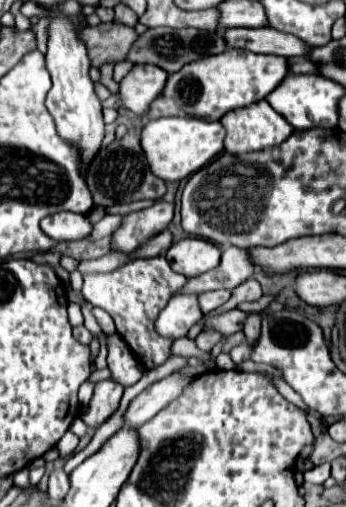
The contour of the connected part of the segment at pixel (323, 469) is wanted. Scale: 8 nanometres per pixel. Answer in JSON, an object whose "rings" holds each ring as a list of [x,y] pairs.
{"rings":[[[322,463],[322,465],[314,467],[312,471],[306,471],[304,473],[304,479],[308,483],[318,483],[318,485],[322,485],[328,477],[330,477],[330,463]]]}

